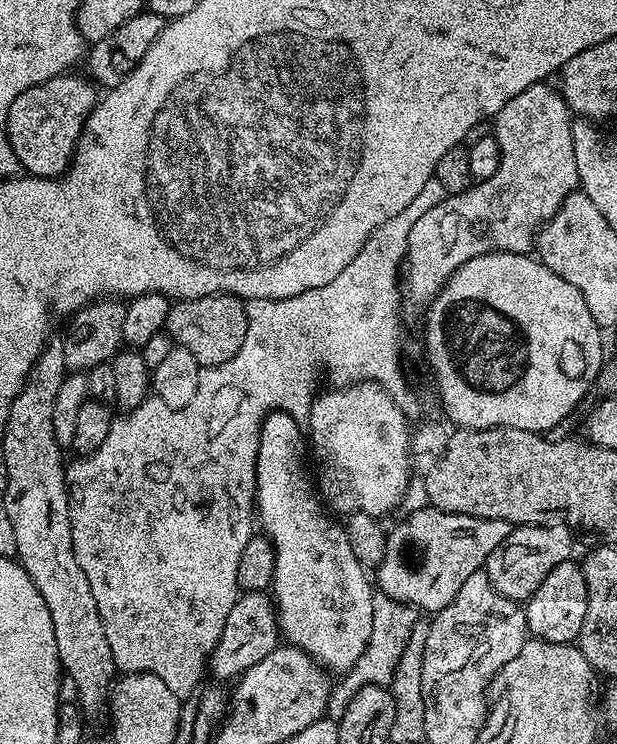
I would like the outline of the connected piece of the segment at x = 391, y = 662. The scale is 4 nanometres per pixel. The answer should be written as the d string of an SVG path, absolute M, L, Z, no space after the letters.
M377 591L372 597L374 606L374 622L370 622L370 642L366 642L366 650L362 650L358 662L349 672L343 673L340 680L335 681L334 687L328 693L328 710L327 715L335 721L340 721L350 698L362 690L362 686L371 684L383 684L388 686L391 679L394 678L394 668L398 660L402 657L402 650L406 647L406 642L410 639L410 634L418 625L418 610L413 604L398 602L390 598L386 593Z

